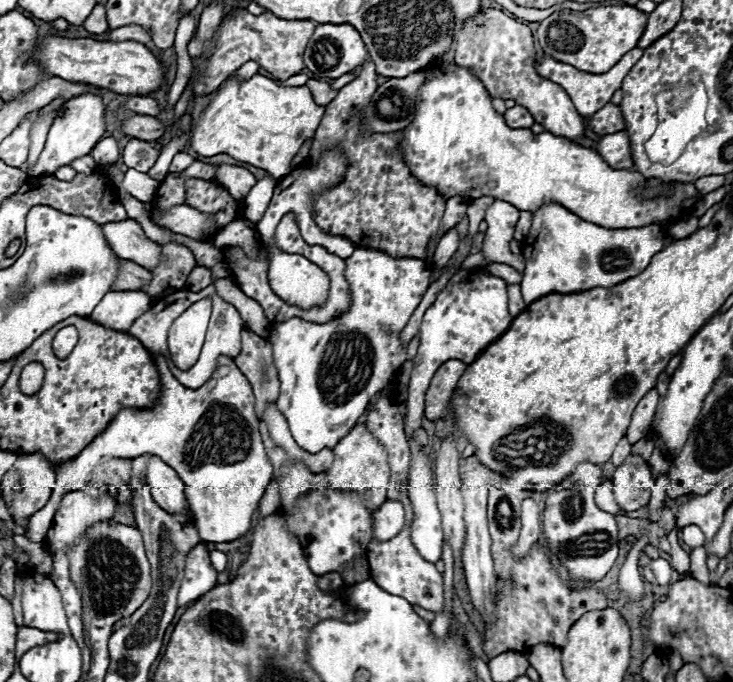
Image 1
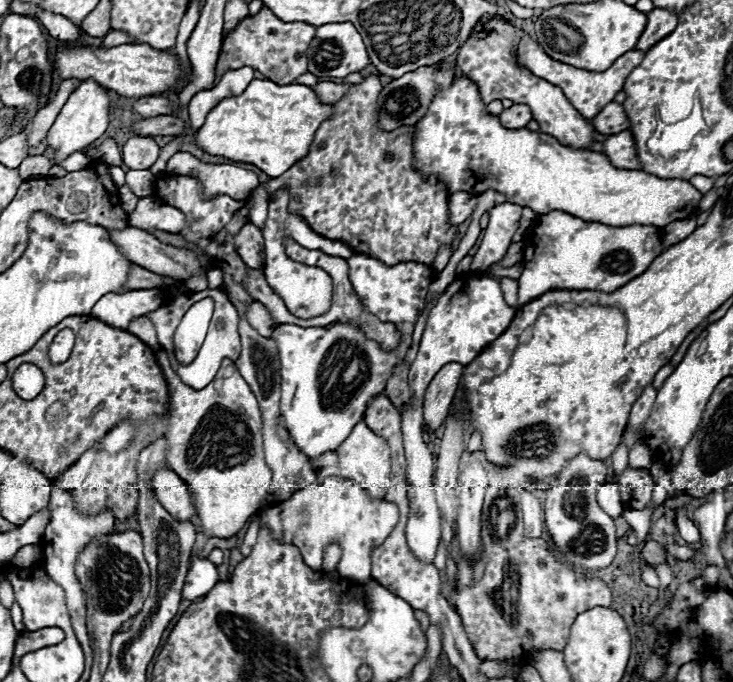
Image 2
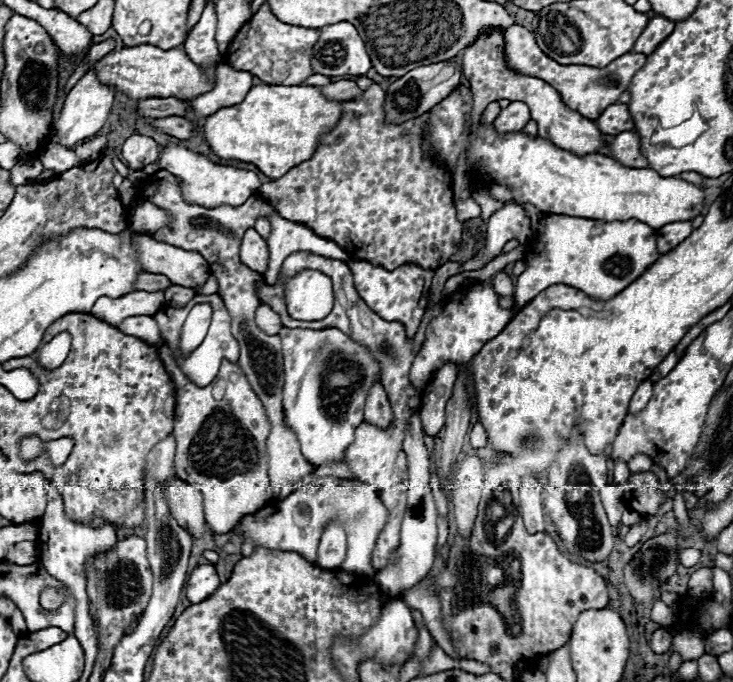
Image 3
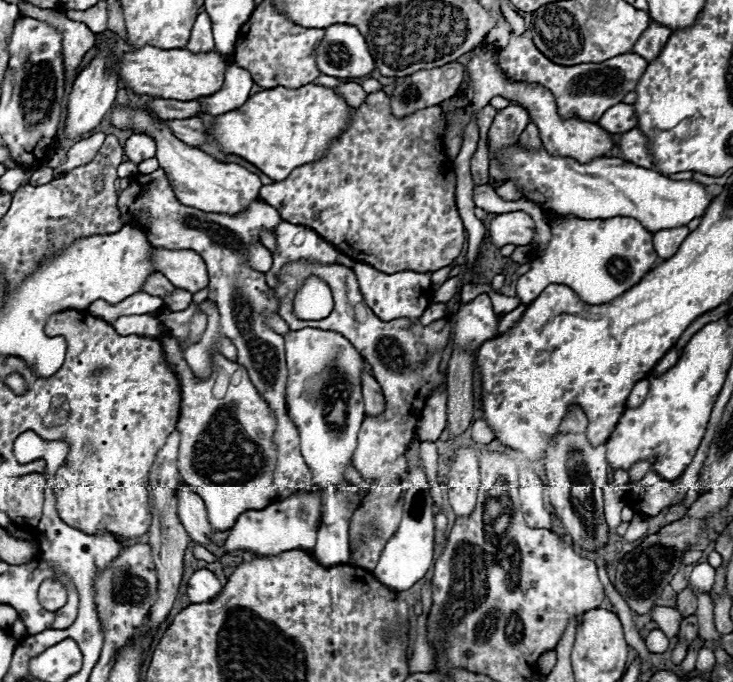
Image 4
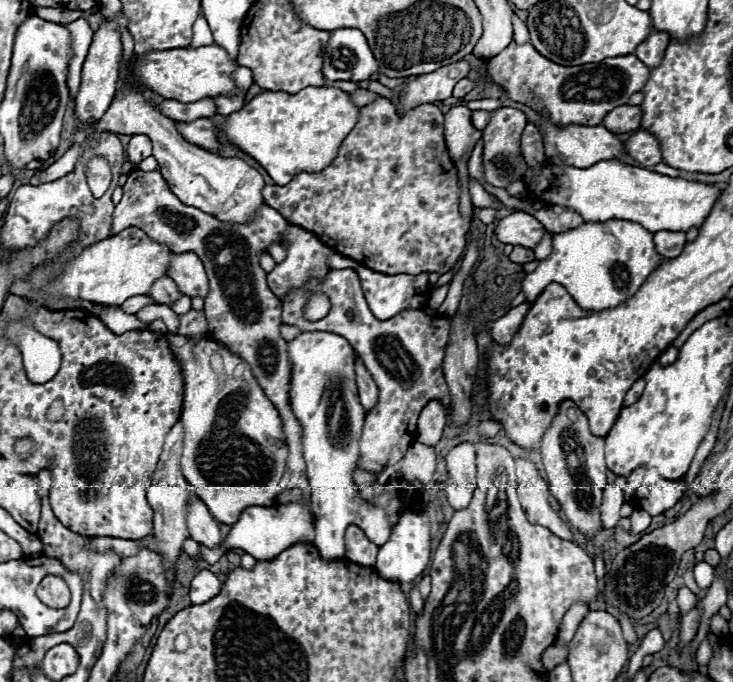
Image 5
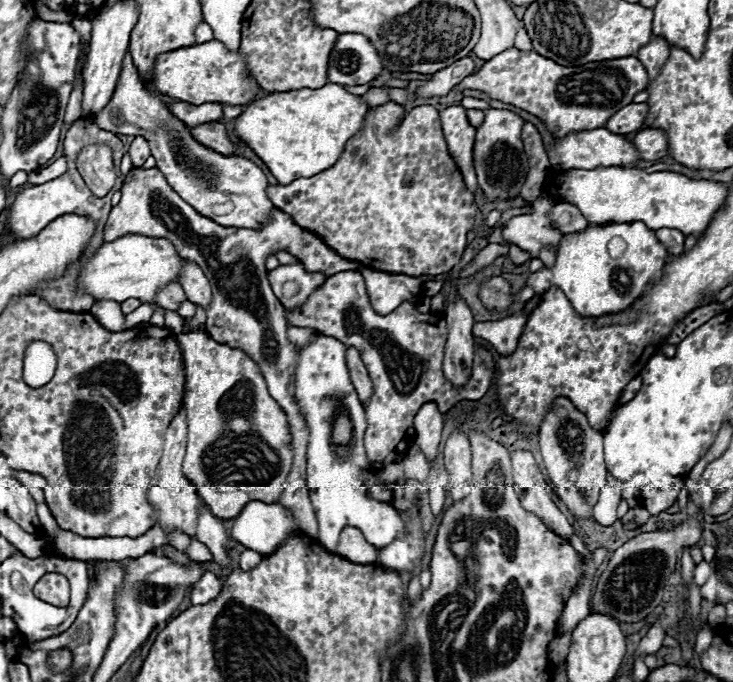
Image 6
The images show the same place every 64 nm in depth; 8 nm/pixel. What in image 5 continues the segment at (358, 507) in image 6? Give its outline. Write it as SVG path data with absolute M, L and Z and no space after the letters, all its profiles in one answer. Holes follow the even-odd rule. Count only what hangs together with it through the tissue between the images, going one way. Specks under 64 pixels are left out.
M320 330L304 332L288 342L288 348L292 362L290 400L304 430L304 458L308 464L312 512L316 518L314 544L324 560L344 558L344 530L354 524L366 532L368 540L382 546L388 542L394 524L386 510L366 502L352 482L352 472L358 468L358 442L366 416L354 384L354 350L340 336ZM336 434L346 434L346 440L336 440Z

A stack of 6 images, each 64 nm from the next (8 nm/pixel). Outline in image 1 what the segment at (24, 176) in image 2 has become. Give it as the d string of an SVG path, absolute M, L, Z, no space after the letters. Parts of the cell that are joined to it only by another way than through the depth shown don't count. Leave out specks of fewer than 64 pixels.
M84 92L84 94L78 94L78 96L70 98L68 102L64 102L64 106L60 108L60 112L48 132L46 146L44 146L40 158L36 160L36 164L28 170L28 176L50 176L60 166L68 166L70 160L90 154L90 150L94 148L94 144L102 138L102 134L106 130L104 106L106 106L104 98L94 92Z

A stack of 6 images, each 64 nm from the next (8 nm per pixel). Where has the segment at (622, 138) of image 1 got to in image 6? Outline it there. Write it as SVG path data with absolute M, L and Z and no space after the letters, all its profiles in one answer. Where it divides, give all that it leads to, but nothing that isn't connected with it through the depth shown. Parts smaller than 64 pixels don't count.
M646 128L636 134L634 146L638 148L642 160L652 162L668 154L668 136L660 128Z

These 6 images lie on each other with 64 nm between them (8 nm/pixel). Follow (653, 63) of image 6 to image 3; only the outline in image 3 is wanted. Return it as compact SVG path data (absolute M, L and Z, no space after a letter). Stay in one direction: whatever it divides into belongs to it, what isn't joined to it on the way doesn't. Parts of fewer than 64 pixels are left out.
M654 16L650 20L650 24L644 28L644 32L640 34L640 38L636 40L634 52L650 56L658 48L658 44L662 44L662 40L666 40L666 36L670 36L672 30L674 30L674 22L670 22L662 16Z

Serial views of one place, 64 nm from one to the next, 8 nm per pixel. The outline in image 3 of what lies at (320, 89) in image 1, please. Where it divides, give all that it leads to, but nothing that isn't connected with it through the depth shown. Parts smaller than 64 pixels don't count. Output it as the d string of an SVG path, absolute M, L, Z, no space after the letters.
M340 80L328 86L322 86L322 92L326 92L330 100L358 100L362 96L362 90L352 80Z

